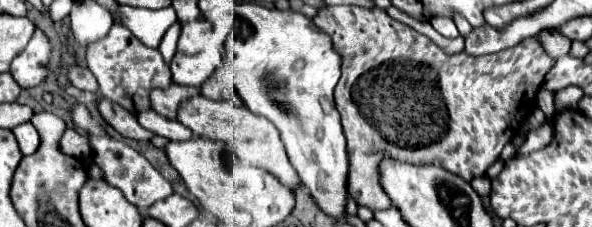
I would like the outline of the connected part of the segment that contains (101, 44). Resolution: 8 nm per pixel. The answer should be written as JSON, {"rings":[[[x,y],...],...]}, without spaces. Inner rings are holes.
{"rings":[[[117,24],[109,30],[105,38],[87,46],[87,68],[95,74],[101,94],[125,106],[125,110],[129,110],[131,114],[149,110],[149,92],[153,88],[167,88],[171,84],[171,72],[169,66],[163,62],[161,52],[147,48],[127,28]]]}

